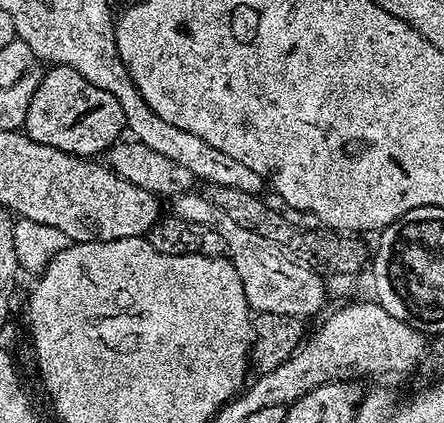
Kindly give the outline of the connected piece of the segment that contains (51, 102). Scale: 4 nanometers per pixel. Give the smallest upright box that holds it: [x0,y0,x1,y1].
[23,65,126,156]

